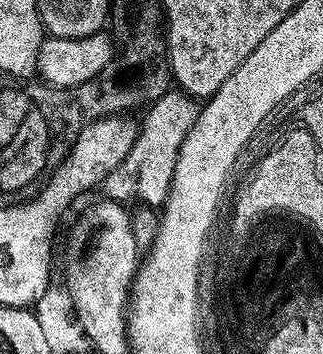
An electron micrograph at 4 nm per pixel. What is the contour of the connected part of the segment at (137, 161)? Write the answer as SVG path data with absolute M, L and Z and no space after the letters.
M170 88L163 96L159 96L154 102L148 103L145 119L140 119L137 139L131 144L131 152L114 168L103 183L103 190L106 195L113 191L113 182L119 186L127 186L137 176L145 184L145 188L151 188L153 178L161 178L163 184L167 174L173 174L176 162L182 155L181 146L187 138L187 132L195 124L195 120L201 115L202 103L188 91L180 88Z

